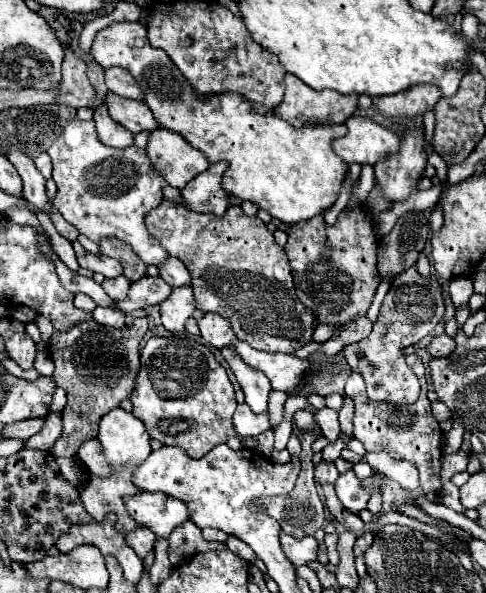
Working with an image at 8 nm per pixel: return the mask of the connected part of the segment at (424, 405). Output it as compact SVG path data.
M407 356L407 366L417 374L421 380L421 396L413 406L389 406L387 402L369 402L367 390L365 390L365 380L359 372L351 372L347 378L345 394L355 402L355 420L353 420L353 436L363 442L367 452L379 452L383 446L391 446L397 450L405 460L413 462L419 468L419 480L421 488L425 492L435 492L441 490L441 480L439 480L439 470L441 470L441 438L443 432L437 424L437 420L431 416L431 402L427 398L427 380L425 380L425 366L423 362L415 356Z

